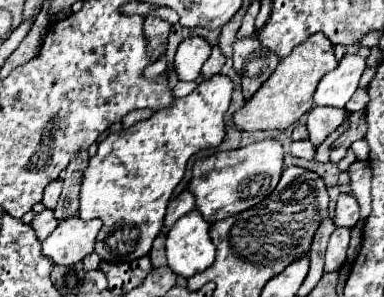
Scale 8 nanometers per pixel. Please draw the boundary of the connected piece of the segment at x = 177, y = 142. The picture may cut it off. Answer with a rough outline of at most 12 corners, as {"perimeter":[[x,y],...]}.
{"perimeter":[[202,80],[88,160],[82,220],[106,262],[146,256],[232,96]]}

